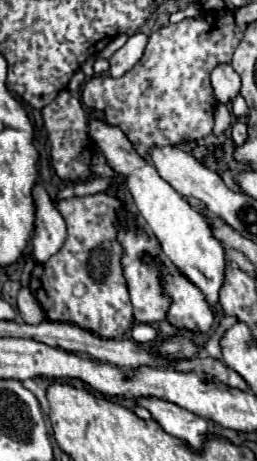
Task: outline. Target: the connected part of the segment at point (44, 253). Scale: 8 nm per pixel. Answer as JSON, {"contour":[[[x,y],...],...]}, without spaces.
{"contour":[[[39,184],[33,186],[35,198],[35,230],[31,234],[31,252],[35,262],[45,262],[55,252],[61,250],[67,232],[65,220],[61,218],[59,210],[53,206],[49,194]]]}

